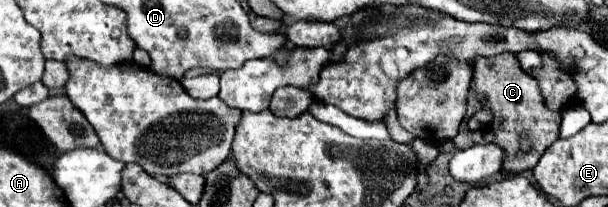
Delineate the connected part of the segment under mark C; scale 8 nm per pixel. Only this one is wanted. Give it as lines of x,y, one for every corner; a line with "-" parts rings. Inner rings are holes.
500,53
494,57
476,57
474,59
474,91
482,99
482,107
492,111
492,123
488,131
494,133
494,143
504,149
504,175
520,175
532,169
542,157
544,149
552,145
552,139
558,139
560,113
554,113
546,107
546,101
540,93
538,81
524,71
512,53
-
526,139
532,143
532,151
520,153
520,143

